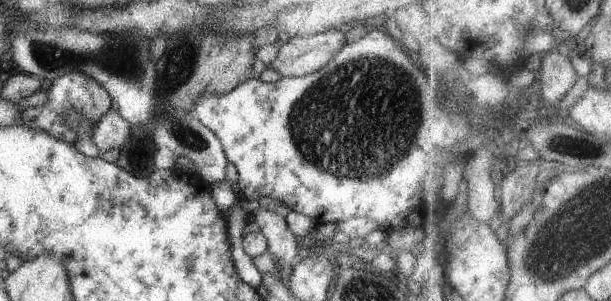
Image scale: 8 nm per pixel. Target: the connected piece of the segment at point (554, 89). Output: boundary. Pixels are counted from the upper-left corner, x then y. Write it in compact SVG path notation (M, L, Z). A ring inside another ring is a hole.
M558 50L549 52L543 58L541 75L541 93L548 104L559 106L561 100L573 90L579 82L580 74L570 57L563 56Z

